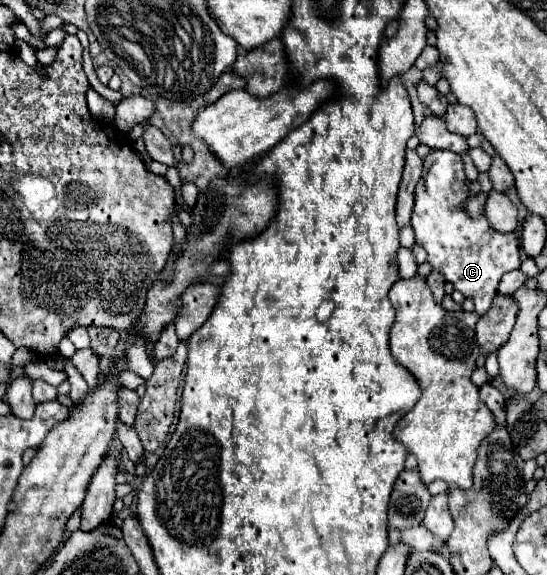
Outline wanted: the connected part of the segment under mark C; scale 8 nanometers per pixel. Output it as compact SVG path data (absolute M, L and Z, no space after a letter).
M431 150L427 158L423 160L423 174L415 190L415 208L411 226L415 230L415 242L427 252L427 262L433 270L437 270L447 282L453 284L455 290L459 290L465 298L475 302L475 314L483 316L493 302L497 284L505 272L511 272L519 268L519 234L501 234L493 230L485 216L473 220L465 214L465 200L469 196L467 190L467 178L463 172L463 160L461 156L449 152L449 150Z

